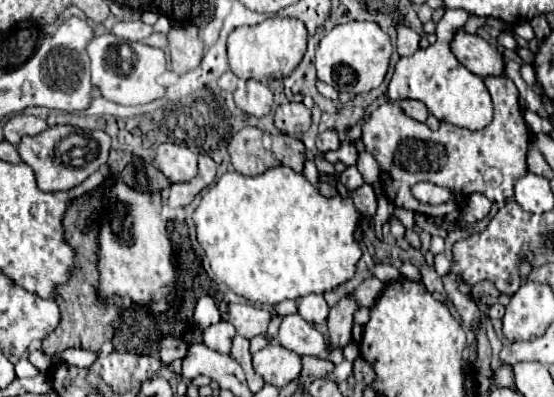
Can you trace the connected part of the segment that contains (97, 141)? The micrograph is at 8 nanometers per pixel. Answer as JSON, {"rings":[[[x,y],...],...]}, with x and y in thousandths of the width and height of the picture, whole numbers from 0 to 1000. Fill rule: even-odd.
{"rings":[[[99,315],[63,345],[42,345],[31,375],[42,411],[49,411],[63,431],[67,466],[74,481],[117,481],[150,461],[193,406],[197,365],[200,350],[186,330],[150,330],[128,315]]]}

